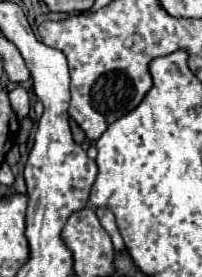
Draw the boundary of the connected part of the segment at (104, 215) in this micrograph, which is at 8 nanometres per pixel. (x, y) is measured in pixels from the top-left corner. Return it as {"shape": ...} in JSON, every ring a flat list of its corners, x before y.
{"shape":[[97,208,96,214,101,222,102,227,109,232,113,245,117,251,123,251,125,245,123,245,123,239,119,235,119,229,116,225,116,219,113,213,106,208]]}

